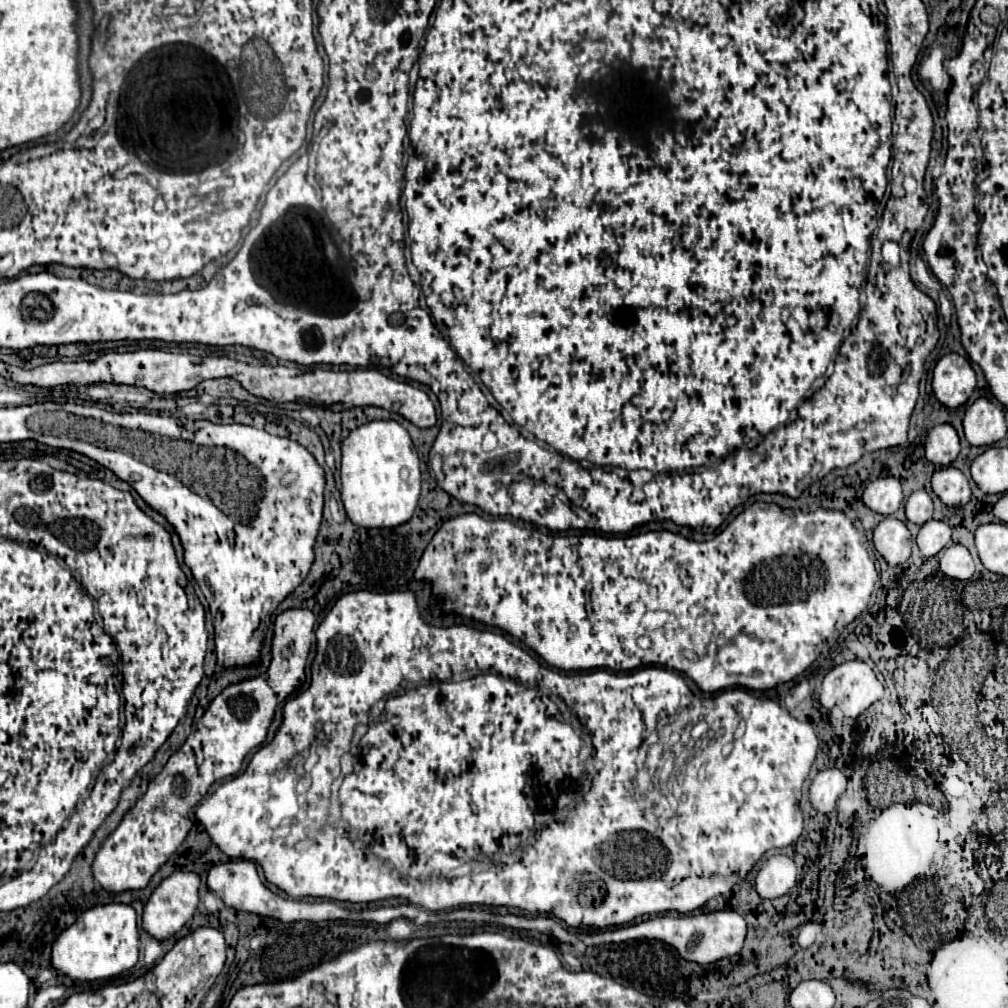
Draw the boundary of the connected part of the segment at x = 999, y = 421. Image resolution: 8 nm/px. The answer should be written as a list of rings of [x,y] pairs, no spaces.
[[[977,398],[963,418],[965,438],[971,446],[991,446],[1005,438],[1007,422],[1003,410],[987,398]]]

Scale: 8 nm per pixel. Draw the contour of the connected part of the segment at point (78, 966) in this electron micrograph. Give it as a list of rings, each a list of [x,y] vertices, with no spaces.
[[[105,904],[89,908],[79,920],[61,932],[53,944],[53,968],[75,980],[99,980],[117,976],[137,964],[139,930],[137,912],[129,904]]]

